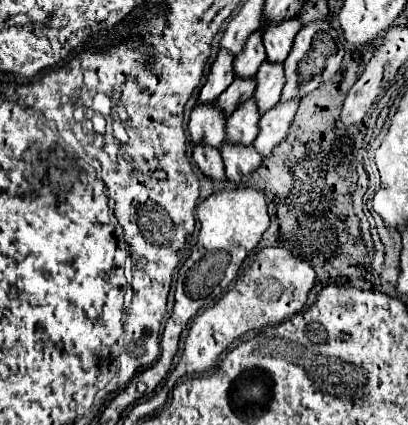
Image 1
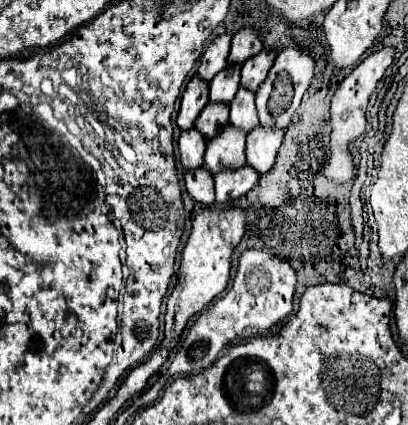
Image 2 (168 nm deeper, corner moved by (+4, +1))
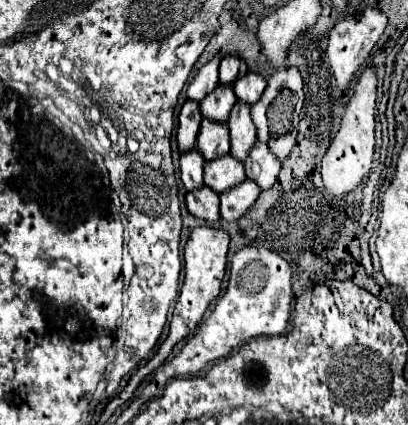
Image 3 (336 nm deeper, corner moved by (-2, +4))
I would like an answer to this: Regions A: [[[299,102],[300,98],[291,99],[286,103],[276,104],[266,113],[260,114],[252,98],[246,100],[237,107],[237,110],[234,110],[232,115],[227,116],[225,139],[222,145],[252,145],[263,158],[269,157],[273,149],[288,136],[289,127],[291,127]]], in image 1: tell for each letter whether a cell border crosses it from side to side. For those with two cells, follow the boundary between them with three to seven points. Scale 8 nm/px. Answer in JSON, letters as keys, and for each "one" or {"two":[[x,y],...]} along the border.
{"A":{"two":[[261,114],[257,122],[257,134],[252,144]]}}

